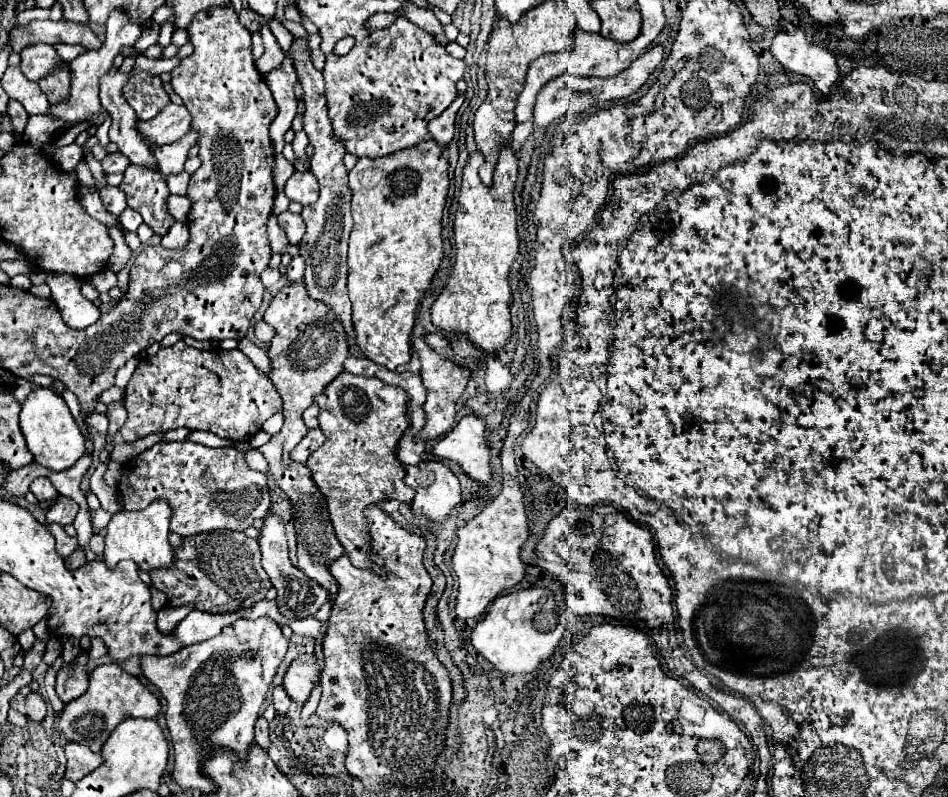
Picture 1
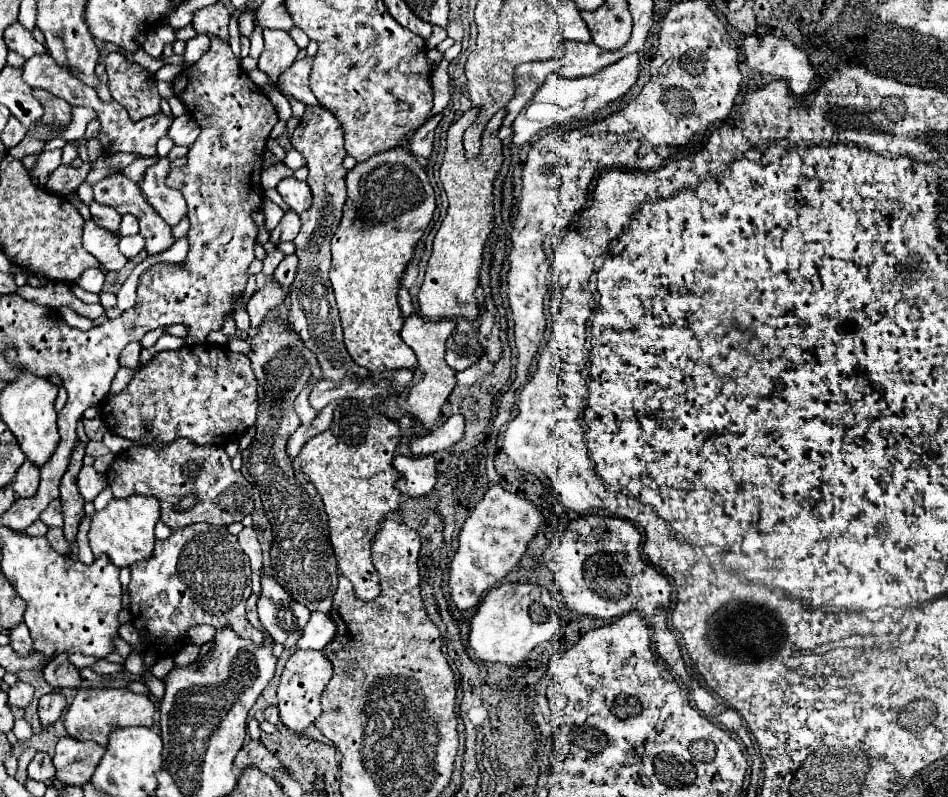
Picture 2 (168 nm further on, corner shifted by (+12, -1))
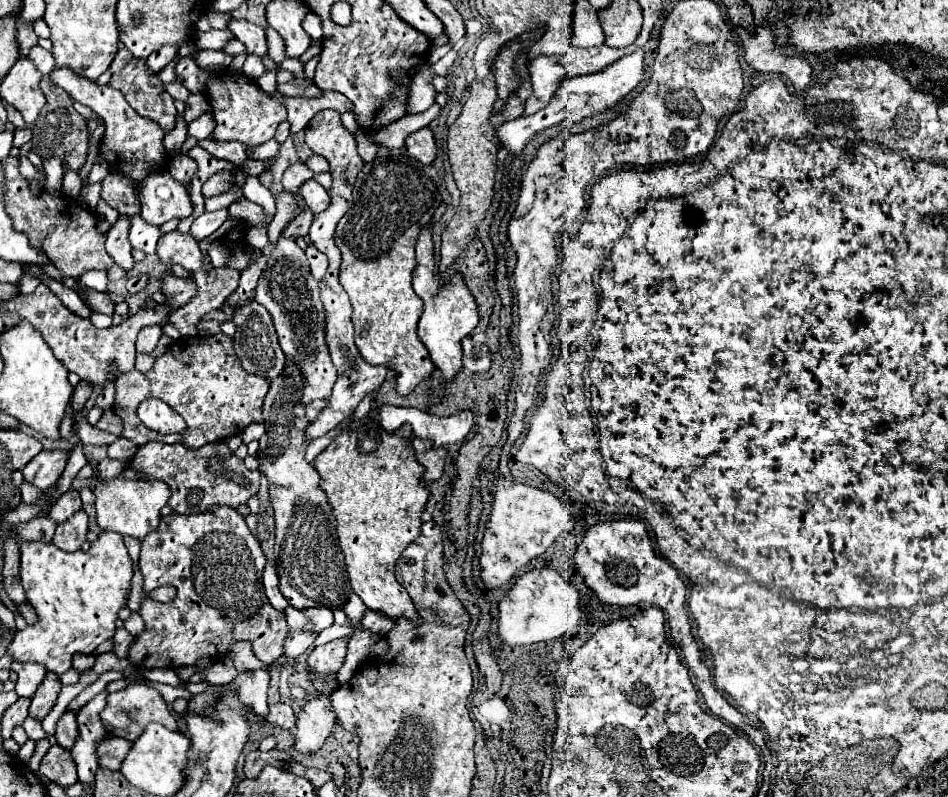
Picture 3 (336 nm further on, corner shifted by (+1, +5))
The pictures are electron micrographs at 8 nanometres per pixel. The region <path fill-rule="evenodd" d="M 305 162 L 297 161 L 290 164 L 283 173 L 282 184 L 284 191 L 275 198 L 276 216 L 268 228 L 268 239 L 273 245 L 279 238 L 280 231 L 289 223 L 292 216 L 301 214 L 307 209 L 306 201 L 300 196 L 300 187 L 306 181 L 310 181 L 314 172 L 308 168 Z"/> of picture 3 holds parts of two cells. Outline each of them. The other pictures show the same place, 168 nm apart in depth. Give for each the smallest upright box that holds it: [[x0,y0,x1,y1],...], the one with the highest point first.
[[282,161,314,216],[267,191,295,245]]

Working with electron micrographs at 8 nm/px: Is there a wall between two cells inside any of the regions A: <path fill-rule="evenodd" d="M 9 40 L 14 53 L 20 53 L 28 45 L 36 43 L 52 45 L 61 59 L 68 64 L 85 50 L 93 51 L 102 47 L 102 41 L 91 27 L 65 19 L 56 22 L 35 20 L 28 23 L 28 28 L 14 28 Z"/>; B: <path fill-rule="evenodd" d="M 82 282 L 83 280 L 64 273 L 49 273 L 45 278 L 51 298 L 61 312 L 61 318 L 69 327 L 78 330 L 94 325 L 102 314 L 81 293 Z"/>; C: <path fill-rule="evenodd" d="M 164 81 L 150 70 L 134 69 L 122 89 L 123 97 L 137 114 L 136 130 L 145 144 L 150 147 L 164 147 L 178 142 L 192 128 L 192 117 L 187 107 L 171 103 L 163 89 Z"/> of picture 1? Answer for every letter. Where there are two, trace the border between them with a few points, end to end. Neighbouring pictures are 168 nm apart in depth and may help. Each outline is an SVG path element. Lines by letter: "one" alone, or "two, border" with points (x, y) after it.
A: two, border (54, 46), (57, 43), (63, 42), (79, 44), (86, 49)
B: one
C: two, border (170, 102), (150, 118), (146, 120), (138, 119)

